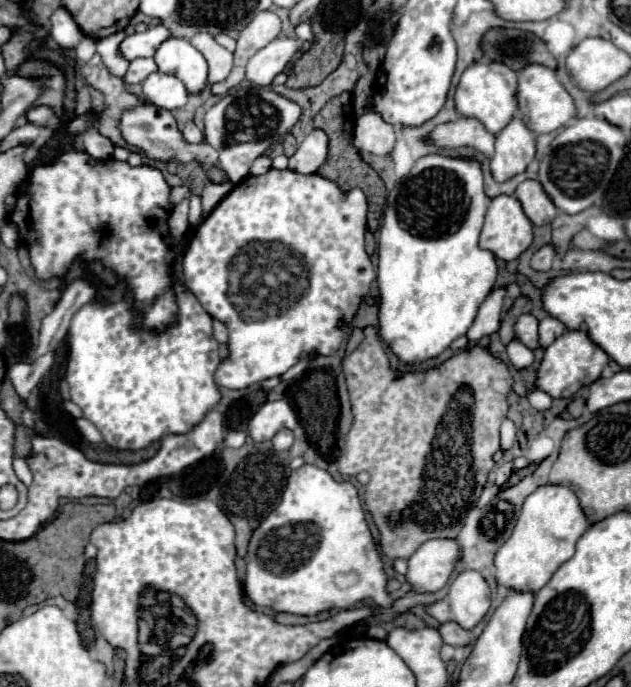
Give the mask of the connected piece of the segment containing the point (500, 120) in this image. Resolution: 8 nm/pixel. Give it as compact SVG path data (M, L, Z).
M473 63L463 71L459 85L455 89L455 95L453 95L455 111L459 115L481 121L489 133L497 135L517 115L517 103L513 101L513 89L517 89L517 73L513 73L513 69L509 69L507 65Z

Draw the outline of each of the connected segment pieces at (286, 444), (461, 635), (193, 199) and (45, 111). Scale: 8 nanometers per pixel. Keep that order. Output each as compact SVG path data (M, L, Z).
M281 429L281 431L271 439L271 443L273 443L273 449L275 449L275 451L285 451L285 449L289 449L289 447L293 445L293 433L291 433L289 429Z
M447 621L447 623L441 623L439 625L439 633L443 637L443 641L447 645L467 645L471 639L469 639L469 631L467 629L461 629L457 623L453 621Z
M189 195L189 223L191 227L197 227L201 223L203 215L201 215L201 201L197 195Z
M35 107L31 111L27 111L27 119L35 125L41 125L41 127L49 127L49 121L55 117L53 109L51 107Z

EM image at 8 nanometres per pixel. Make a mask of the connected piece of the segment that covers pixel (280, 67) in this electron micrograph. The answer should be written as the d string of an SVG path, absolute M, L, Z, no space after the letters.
M277 37L267 47L259 49L247 63L247 79L257 85L271 85L271 81L287 69L287 65L301 55L301 43L293 37Z

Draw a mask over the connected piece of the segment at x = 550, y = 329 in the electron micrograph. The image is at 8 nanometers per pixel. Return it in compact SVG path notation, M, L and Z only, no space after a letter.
M545 317L539 321L539 345L545 349L549 347L559 335L563 335L567 329L561 325L561 321L553 321L553 317Z

